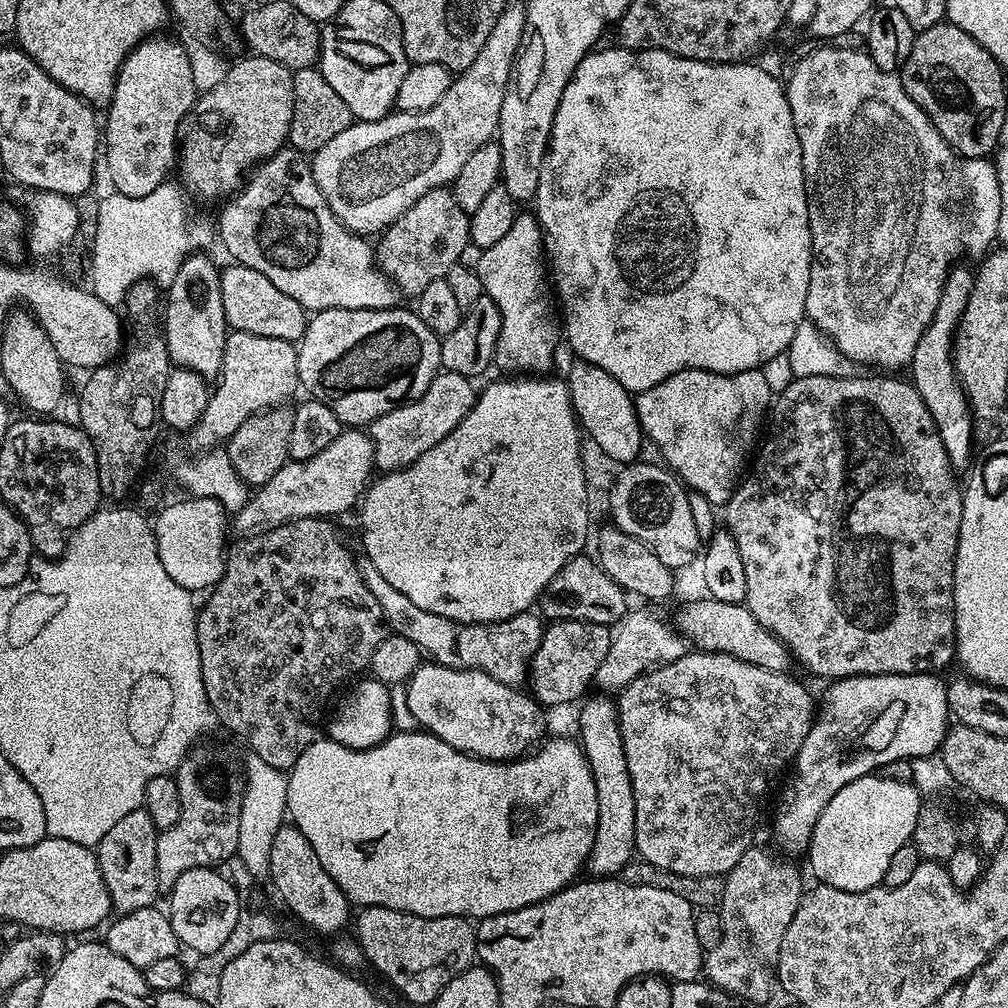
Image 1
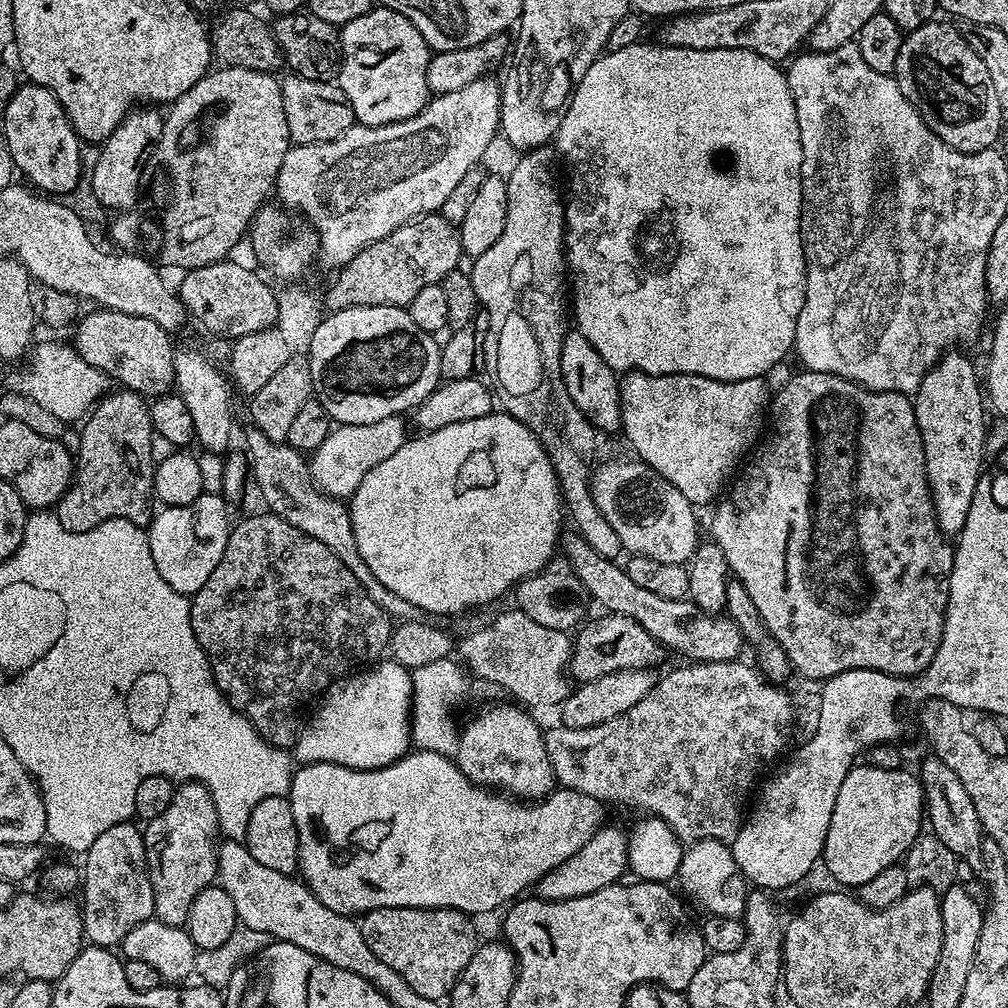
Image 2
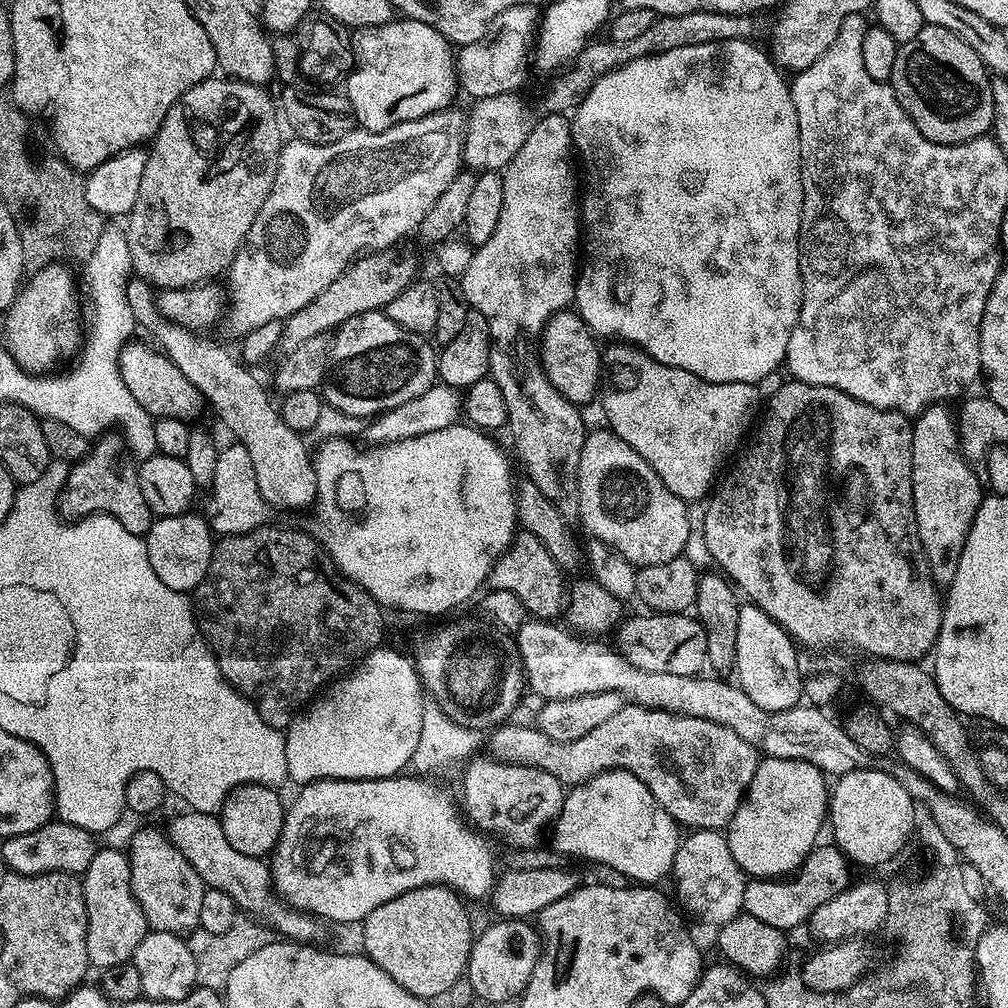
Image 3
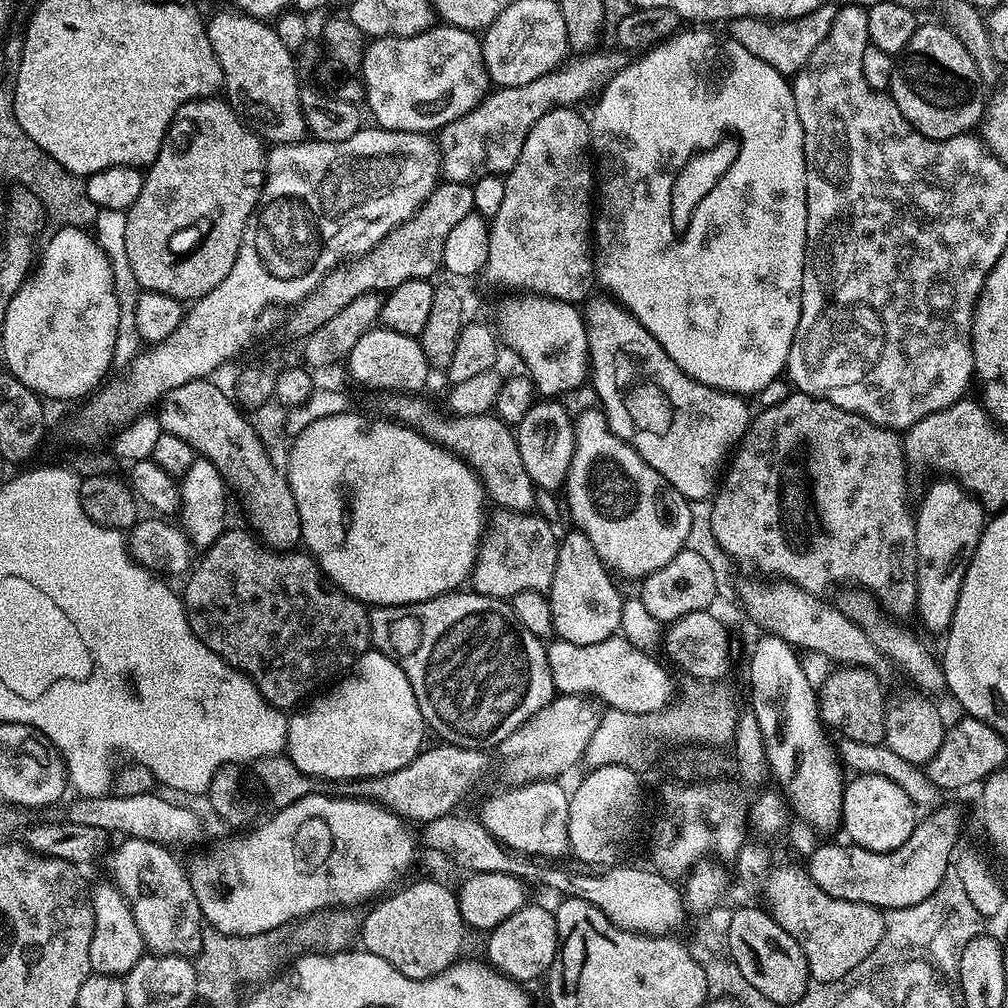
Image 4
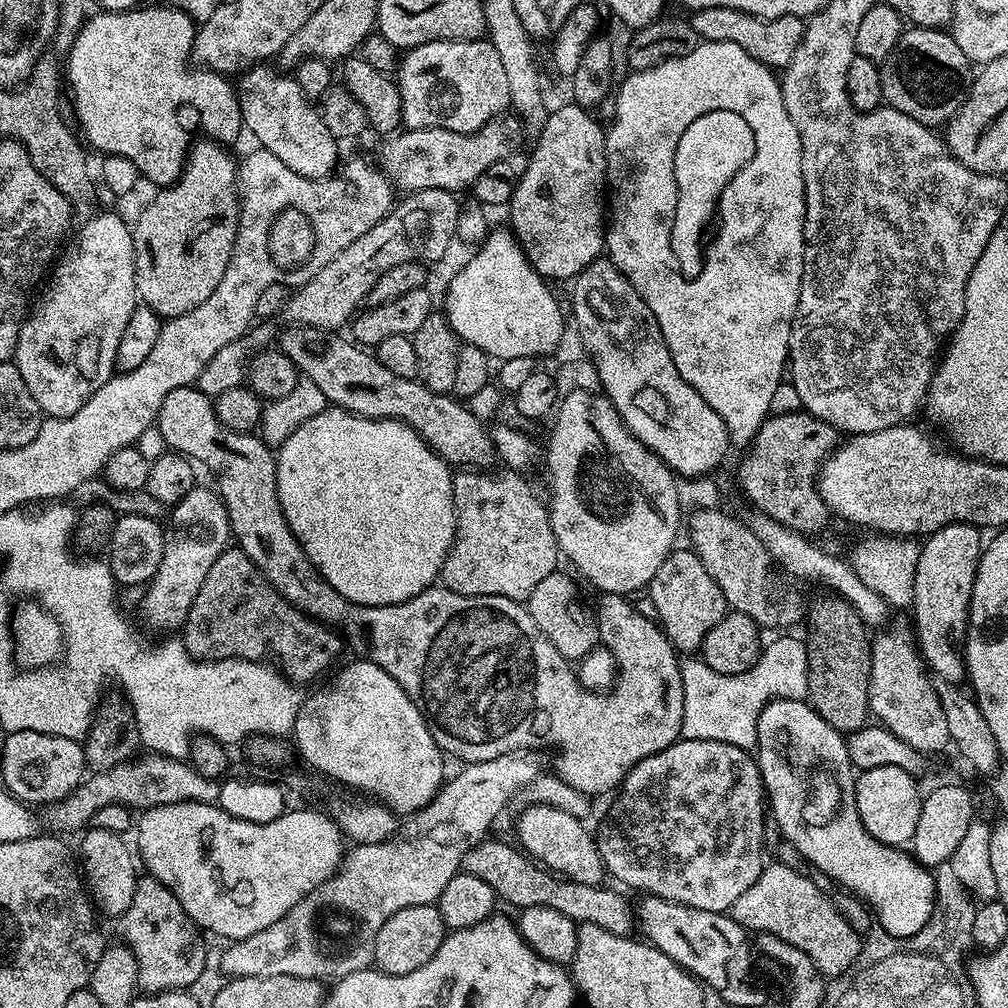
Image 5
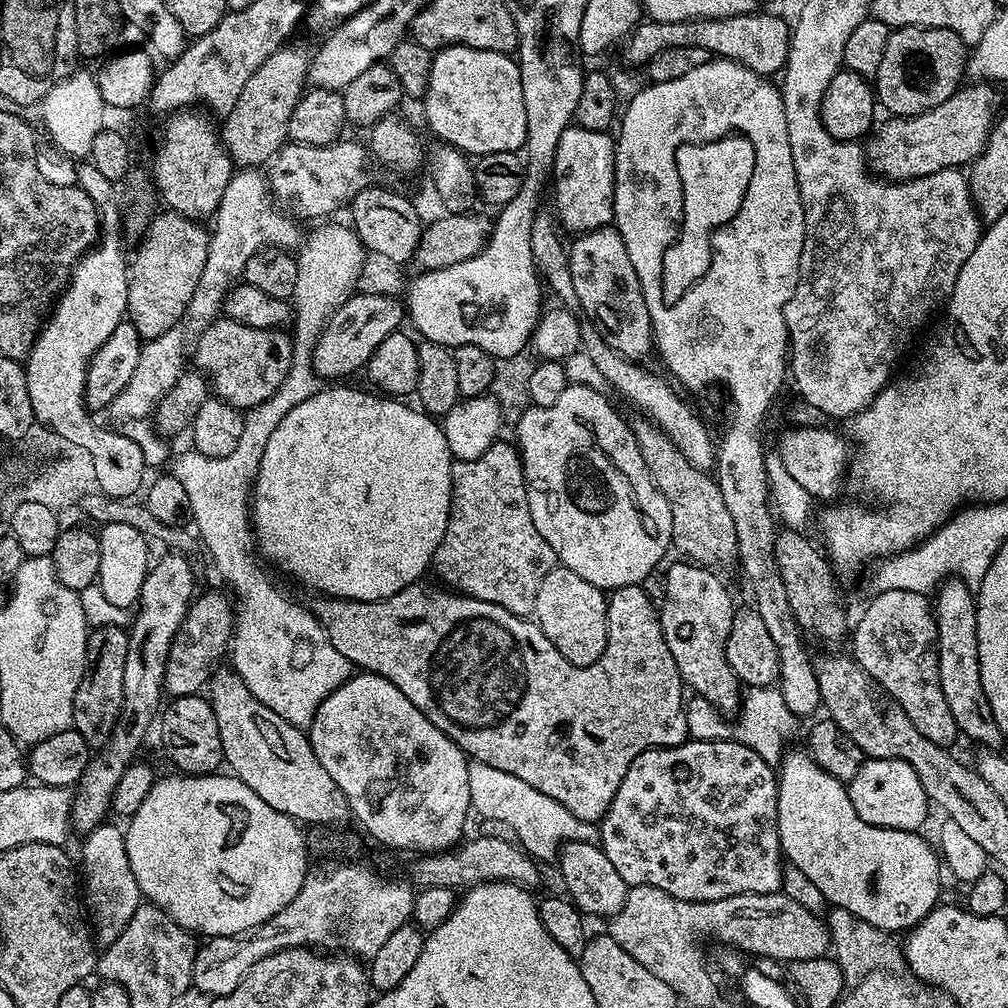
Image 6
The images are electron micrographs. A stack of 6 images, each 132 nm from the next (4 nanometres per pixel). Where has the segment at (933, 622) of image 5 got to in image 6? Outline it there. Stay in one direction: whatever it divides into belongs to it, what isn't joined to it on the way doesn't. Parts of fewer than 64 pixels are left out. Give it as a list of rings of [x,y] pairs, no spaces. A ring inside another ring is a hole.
[[[950,578],[940,585],[934,596],[936,613],[936,653],[938,654],[938,674],[942,682],[942,694],[946,694],[946,702],[950,705],[950,714],[954,714],[957,733],[961,737],[969,736],[977,740],[977,745],[1003,749],[1006,737],[998,730],[998,722],[994,722],[994,710],[990,710],[990,698],[986,698],[986,690],[982,686],[982,674],[978,662],[978,622],[976,621],[976,601],[973,589],[963,580]]]

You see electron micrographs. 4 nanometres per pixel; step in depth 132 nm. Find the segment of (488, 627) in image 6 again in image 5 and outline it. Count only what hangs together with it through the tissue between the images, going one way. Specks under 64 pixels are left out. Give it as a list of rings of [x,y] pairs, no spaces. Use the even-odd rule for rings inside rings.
[[[194,386],[170,390],[170,394],[166,394],[166,402],[162,402],[162,406],[158,410],[154,426],[161,432],[162,438],[171,451],[182,453],[197,465],[203,466],[205,464],[216,475],[214,487],[224,500],[230,536],[235,547],[241,548],[246,554],[246,558],[250,558],[250,562],[254,562],[254,566],[258,566],[258,570],[262,570],[262,574],[270,582],[270,586],[274,586],[274,590],[278,590],[278,594],[282,594],[282,598],[286,598],[286,602],[290,602],[300,612],[305,612],[307,616],[312,617],[313,620],[318,620],[321,624],[326,624],[339,630],[346,641],[347,647],[349,649],[353,648],[357,657],[382,666],[382,670],[386,670],[386,674],[390,674],[390,678],[397,680],[402,686],[402,690],[406,690],[406,694],[414,702],[414,706],[418,706],[418,710],[424,715],[430,734],[439,744],[440,751],[449,757],[457,756],[460,762],[477,764],[478,762],[486,762],[490,758],[498,758],[504,752],[540,750],[543,744],[556,744],[555,775],[559,776],[561,780],[565,780],[570,786],[574,786],[574,790],[585,792],[589,798],[597,798],[596,796],[602,795],[603,792],[610,791],[609,793],[611,793],[613,790],[619,789],[625,774],[638,762],[642,762],[642,758],[646,758],[650,754],[658,754],[681,739],[683,722],[681,659],[672,644],[669,643],[668,636],[665,635],[663,628],[657,624],[657,621],[651,615],[640,612],[631,599],[611,594],[604,594],[599,597],[601,599],[600,616],[598,615],[600,640],[603,647],[612,651],[612,656],[616,659],[618,675],[616,683],[607,691],[590,692],[580,685],[573,665],[565,660],[562,654],[558,654],[558,650],[554,650],[554,646],[550,646],[550,642],[538,630],[534,618],[530,618],[527,607],[519,600],[511,600],[501,596],[467,596],[466,594],[458,594],[454,590],[443,586],[427,588],[422,590],[422,594],[418,594],[406,602],[387,604],[386,606],[351,604],[345,596],[338,594],[338,590],[334,590],[334,586],[330,586],[330,582],[326,582],[326,578],[322,578],[322,574],[316,569],[314,562],[310,562],[306,550],[302,550],[298,538],[292,532],[292,527],[286,522],[284,511],[278,498],[278,482],[276,481],[277,453],[266,445],[259,435],[250,432],[235,432],[229,428],[223,428],[220,425],[220,420],[216,417],[216,406],[213,397],[202,394]]]

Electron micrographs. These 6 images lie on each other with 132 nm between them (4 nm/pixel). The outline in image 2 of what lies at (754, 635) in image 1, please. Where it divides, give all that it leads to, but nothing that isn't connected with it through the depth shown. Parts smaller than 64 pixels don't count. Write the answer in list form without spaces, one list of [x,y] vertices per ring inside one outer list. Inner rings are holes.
[[[575,530],[565,531],[562,536],[562,556],[570,562],[570,566],[574,570],[574,574],[578,574],[578,578],[582,581],[582,586],[586,586],[589,597],[593,601],[596,600],[601,604],[605,613],[614,616],[625,616],[626,618],[634,618],[634,622],[638,622],[638,626],[642,626],[642,630],[646,630],[646,634],[650,634],[652,638],[657,640],[662,648],[669,653],[677,652],[680,656],[685,656],[685,661],[699,662],[702,664],[713,664],[714,662],[726,662],[727,660],[736,660],[739,652],[746,648],[744,635],[740,633],[740,628],[726,614],[712,615],[698,608],[691,600],[685,598],[675,600],[674,598],[662,598],[659,594],[654,594],[651,590],[645,590],[643,586],[637,586],[628,573],[627,567],[615,564],[612,560],[607,560],[594,546],[590,546],[590,542],[586,542]]]

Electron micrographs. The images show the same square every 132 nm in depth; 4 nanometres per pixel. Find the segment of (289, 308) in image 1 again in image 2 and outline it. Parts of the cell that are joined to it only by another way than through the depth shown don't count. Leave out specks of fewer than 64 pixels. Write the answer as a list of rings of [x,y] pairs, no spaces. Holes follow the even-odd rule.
[[[225,258],[201,268],[190,268],[183,273],[178,287],[178,299],[184,303],[189,317],[204,323],[208,332],[225,336],[228,342],[258,330],[273,327],[279,318],[277,293],[256,272],[235,264],[235,259]]]

